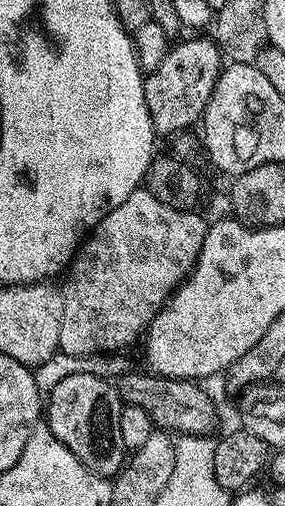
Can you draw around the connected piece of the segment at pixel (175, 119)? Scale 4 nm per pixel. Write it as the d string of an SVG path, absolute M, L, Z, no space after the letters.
M213 38L186 39L183 43L175 42L170 52L156 65L156 69L149 72L144 79L144 101L148 105L148 117L152 117L152 125L159 136L174 137L181 132L189 132L194 123L201 120L206 112L208 101L212 97L212 89L216 89L216 81L220 77L224 66L224 56Z

